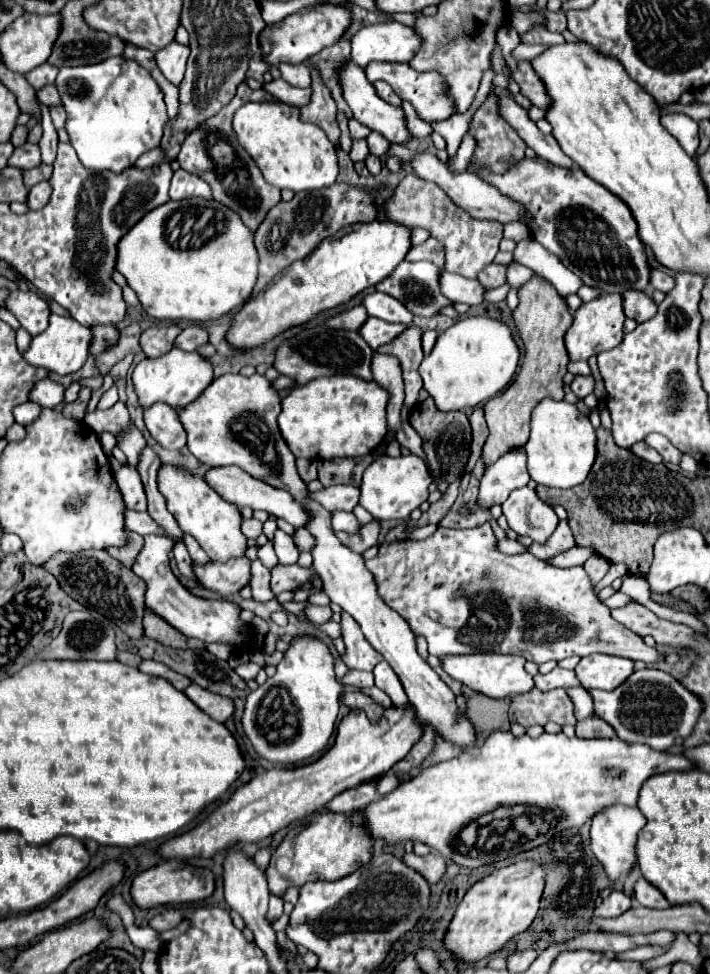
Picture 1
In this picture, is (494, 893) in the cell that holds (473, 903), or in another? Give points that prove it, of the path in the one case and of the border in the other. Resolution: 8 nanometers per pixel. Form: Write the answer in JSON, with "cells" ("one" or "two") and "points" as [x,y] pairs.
{"cells":"one","points":[[484,902]]}

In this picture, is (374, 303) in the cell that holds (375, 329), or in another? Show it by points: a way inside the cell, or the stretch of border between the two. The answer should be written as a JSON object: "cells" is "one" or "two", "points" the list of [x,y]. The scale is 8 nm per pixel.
{"cells":"two","points":[[369,317],[382,319],[386,322],[391,323],[399,322],[400,324],[405,324],[407,326]]}

